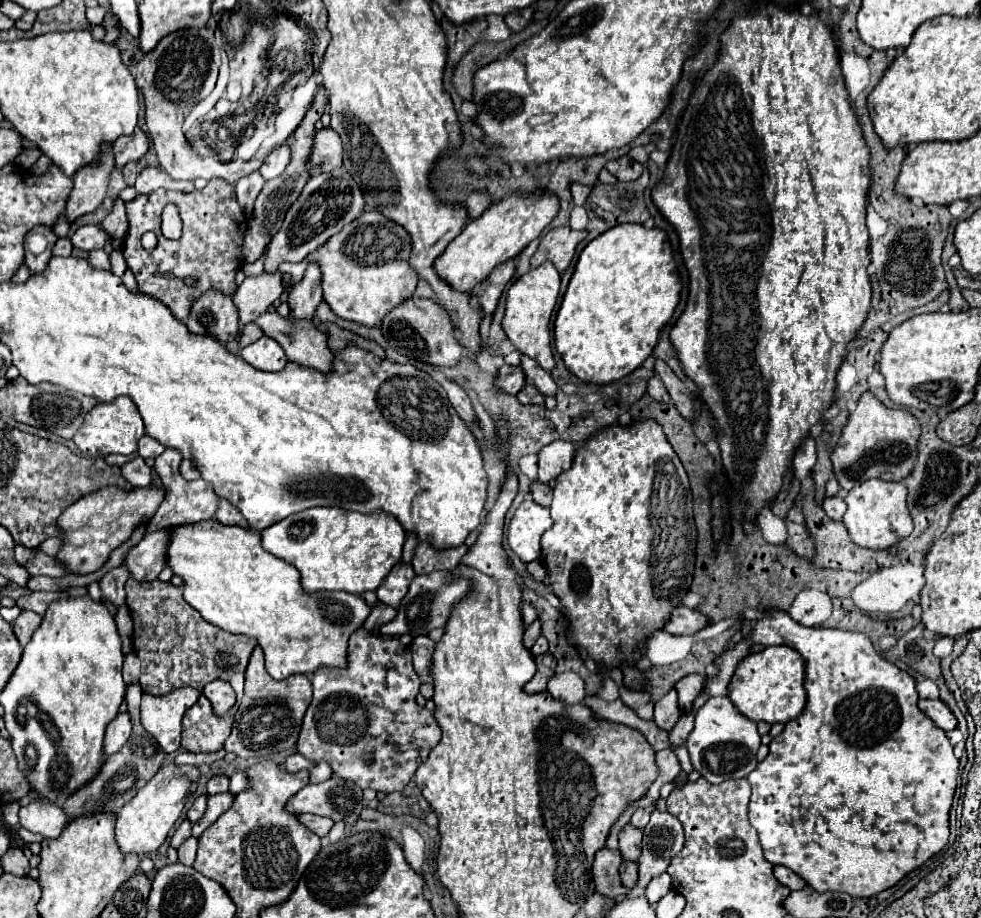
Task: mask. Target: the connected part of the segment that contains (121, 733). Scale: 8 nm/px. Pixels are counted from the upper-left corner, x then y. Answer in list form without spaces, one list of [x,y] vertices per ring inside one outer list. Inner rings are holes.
[[[118,713],[118,717],[106,727],[106,737],[104,737],[104,757],[114,755],[130,737],[132,723],[128,713]]]

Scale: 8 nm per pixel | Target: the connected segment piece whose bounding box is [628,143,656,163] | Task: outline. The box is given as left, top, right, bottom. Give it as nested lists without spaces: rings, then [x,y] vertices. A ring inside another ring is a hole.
[[[648,143],[648,145],[642,145],[642,147],[634,147],[628,155],[630,155],[632,159],[640,161],[640,163],[646,163],[646,161],[648,161],[648,157],[650,157],[650,153],[652,153],[654,149],[656,149],[656,147],[654,147],[652,143]]]

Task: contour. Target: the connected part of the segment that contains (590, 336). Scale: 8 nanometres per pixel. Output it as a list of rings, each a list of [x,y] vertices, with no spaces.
[[[618,225],[618,227],[612,227],[608,229],[606,233],[602,233],[600,237],[592,239],[580,253],[576,265],[574,265],[574,273],[572,273],[572,279],[568,283],[568,289],[562,297],[562,303],[560,303],[560,309],[556,313],[556,319],[554,319],[554,345],[556,345],[556,351],[562,355],[564,359],[564,365],[566,369],[576,375],[580,381],[584,383],[594,383],[594,385],[602,385],[602,383],[614,383],[626,375],[630,375],[634,369],[638,369],[650,355],[652,355],[652,349],[658,341],[658,335],[660,335],[660,329],[670,321],[670,317],[674,315],[674,309],[678,305],[678,295],[680,295],[680,289],[682,289],[682,283],[680,283],[680,275],[674,275],[676,271],[676,263],[674,263],[674,255],[672,255],[672,247],[670,247],[670,241],[666,239],[666,233],[652,227],[652,229],[644,229],[642,225]]]

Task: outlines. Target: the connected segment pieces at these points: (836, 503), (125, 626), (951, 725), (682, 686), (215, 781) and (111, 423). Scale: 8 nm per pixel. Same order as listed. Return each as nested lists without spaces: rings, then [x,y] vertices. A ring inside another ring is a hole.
[[[836,495],[836,497],[826,497],[822,509],[826,511],[826,515],[828,515],[830,519],[842,521],[842,517],[844,517],[844,513],[846,513],[846,503],[844,503],[844,499],[842,499],[840,495]]]
[[[126,605],[118,607],[116,625],[118,625],[120,637],[122,637],[122,651],[130,653],[132,651],[132,617],[130,617],[130,611]]]
[[[920,699],[918,701],[918,707],[920,707],[920,711],[924,711],[924,715],[928,715],[928,719],[936,725],[936,727],[940,727],[940,729],[944,729],[944,731],[952,731],[952,729],[956,729],[956,717],[954,717],[954,713],[948,709],[948,705],[946,703],[942,703],[940,699],[936,699],[936,701],[930,701],[930,699]]]
[[[686,675],[684,679],[680,679],[676,683],[676,693],[678,693],[678,707],[682,713],[690,713],[692,711],[692,703],[694,699],[700,695],[702,687],[704,687],[704,675]]]
[[[216,775],[208,781],[208,795],[216,795],[216,793],[224,793],[228,791],[230,779],[226,775]]]
[[[120,395],[116,401],[110,403],[98,403],[94,409],[90,409],[84,417],[82,427],[74,435],[74,443],[84,455],[130,455],[138,447],[138,439],[144,435],[144,421],[140,419],[140,413],[136,405],[126,397]]]

